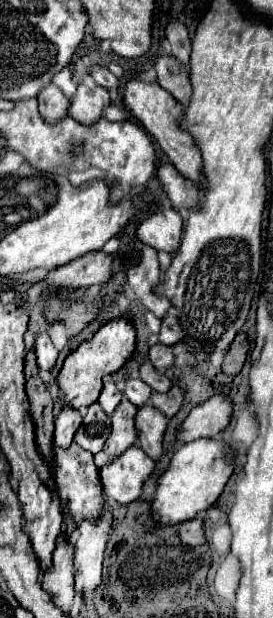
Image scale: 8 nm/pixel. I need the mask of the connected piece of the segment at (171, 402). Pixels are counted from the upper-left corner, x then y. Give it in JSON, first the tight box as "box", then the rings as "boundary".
{"box":[151,387,183,419],"boundary":[[[171,387],[169,393],[153,393],[151,395],[151,405],[155,405],[161,413],[165,413],[171,419],[183,405],[183,391],[179,387]]]}

